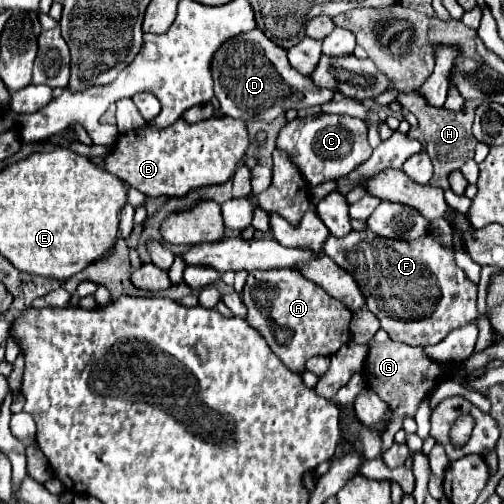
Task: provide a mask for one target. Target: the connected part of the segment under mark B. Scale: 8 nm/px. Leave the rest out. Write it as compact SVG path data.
M227 115L211 117L199 123L179 119L167 129L143 125L139 129L119 133L111 153L105 155L103 161L105 171L117 175L147 197L165 195L181 199L193 189L227 183L233 177L237 163L243 159L249 143L245 121L231 119Z

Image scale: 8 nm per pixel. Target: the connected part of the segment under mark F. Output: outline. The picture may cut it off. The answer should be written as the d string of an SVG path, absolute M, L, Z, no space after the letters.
M369 229L351 231L345 237L329 237L323 253L357 279L367 309L381 321L393 341L405 345L435 345L449 331L474 322L479 329L474 352L490 347L491 325L477 311L477 285L473 285L447 247L437 243L429 231L415 241L383 239Z

